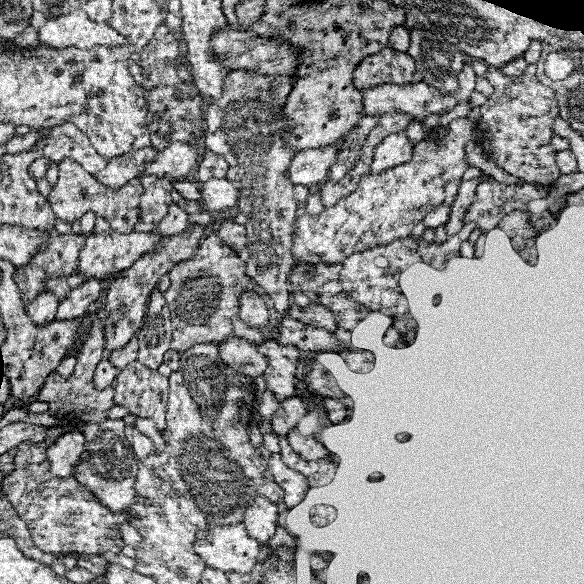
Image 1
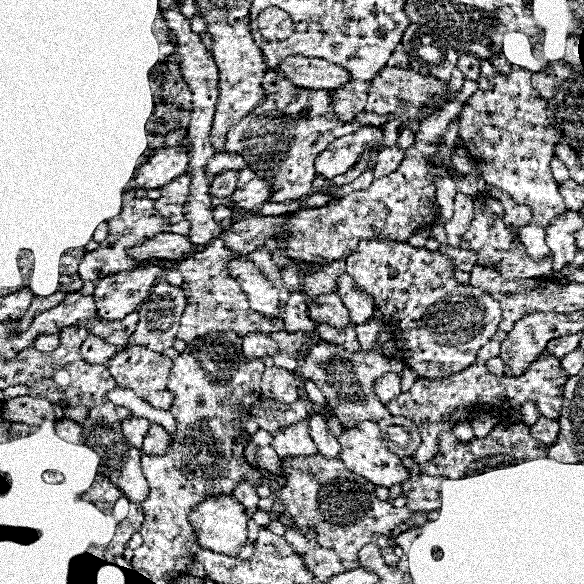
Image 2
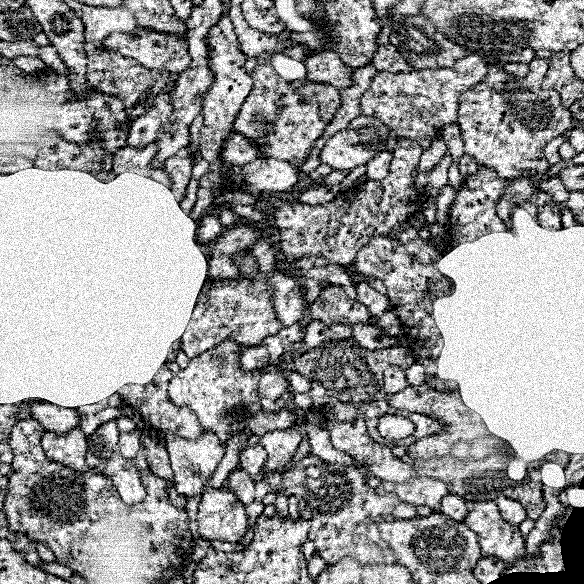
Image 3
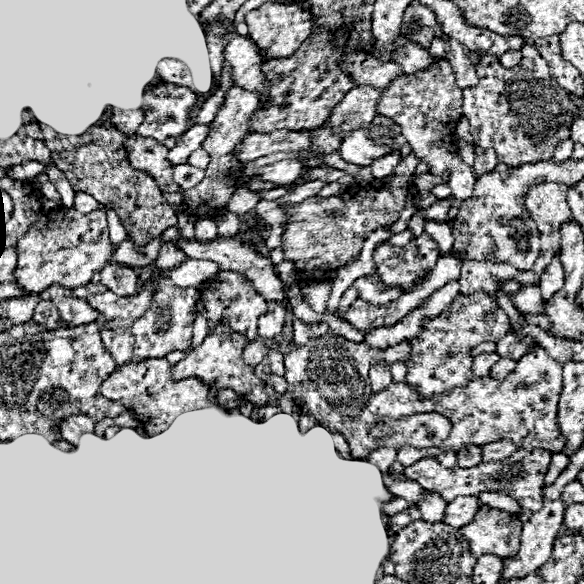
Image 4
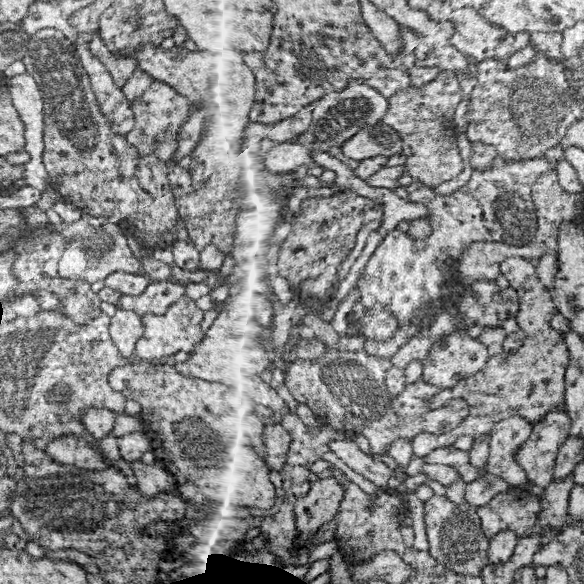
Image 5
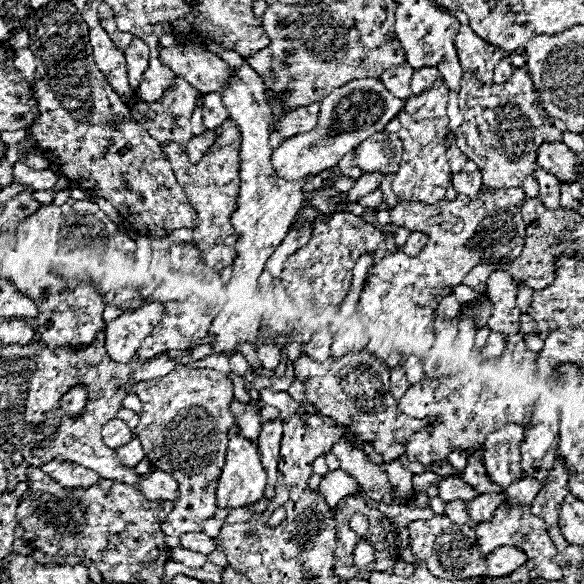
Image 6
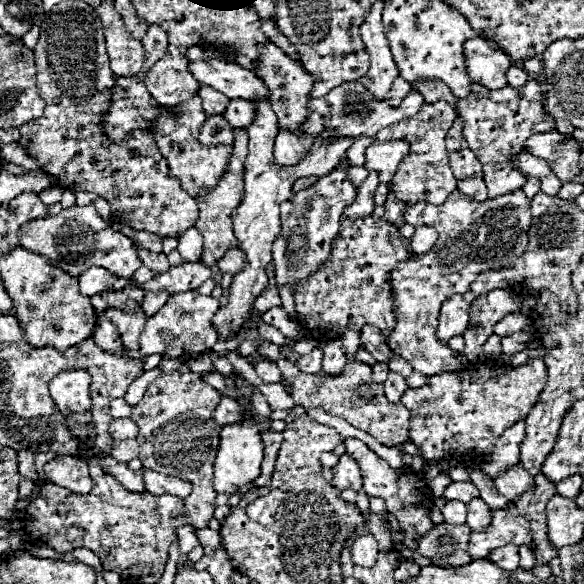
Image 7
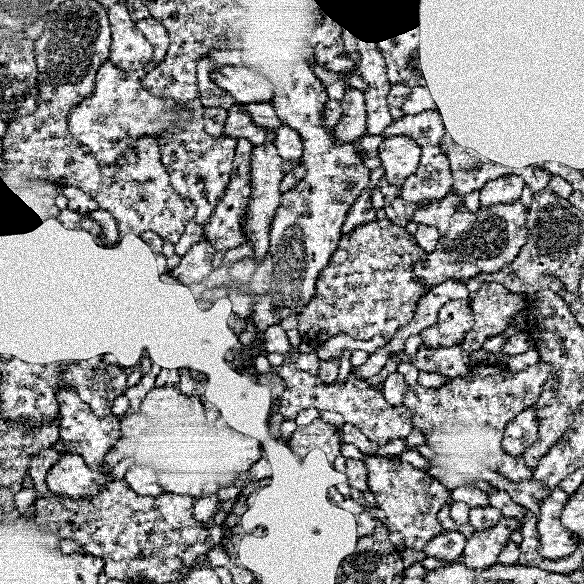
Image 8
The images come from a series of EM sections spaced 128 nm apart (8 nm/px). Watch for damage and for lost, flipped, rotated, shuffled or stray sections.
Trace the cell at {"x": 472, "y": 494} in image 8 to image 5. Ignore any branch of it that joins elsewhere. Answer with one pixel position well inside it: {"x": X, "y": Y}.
{"x": 442, "y": 473}

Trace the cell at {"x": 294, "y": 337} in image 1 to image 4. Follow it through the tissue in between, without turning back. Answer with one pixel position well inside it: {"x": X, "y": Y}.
{"x": 231, "y": 253}

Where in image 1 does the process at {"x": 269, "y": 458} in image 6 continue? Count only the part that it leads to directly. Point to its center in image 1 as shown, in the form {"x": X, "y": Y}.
{"x": 302, "y": 442}

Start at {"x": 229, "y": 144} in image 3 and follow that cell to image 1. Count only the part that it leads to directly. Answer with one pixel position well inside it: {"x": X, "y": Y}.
{"x": 178, "y": 161}

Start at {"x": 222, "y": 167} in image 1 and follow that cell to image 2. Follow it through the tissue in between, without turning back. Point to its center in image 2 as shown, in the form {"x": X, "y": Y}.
{"x": 224, "y": 184}

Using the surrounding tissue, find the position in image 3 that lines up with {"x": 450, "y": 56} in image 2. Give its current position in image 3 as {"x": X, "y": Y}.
{"x": 451, "y": 59}

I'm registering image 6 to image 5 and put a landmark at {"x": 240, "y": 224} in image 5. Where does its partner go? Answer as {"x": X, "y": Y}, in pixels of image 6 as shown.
{"x": 245, "y": 220}

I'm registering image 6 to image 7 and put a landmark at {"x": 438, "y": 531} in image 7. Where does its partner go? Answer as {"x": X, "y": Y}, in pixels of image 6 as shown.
{"x": 442, "y": 533}

